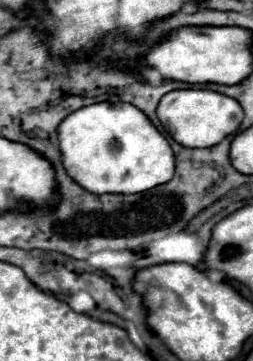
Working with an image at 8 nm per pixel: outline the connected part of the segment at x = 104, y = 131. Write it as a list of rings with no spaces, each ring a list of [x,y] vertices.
[[[98,102],[60,122],[58,148],[66,174],[92,194],[136,194],[166,184],[174,176],[174,152],[168,140],[136,106]]]

